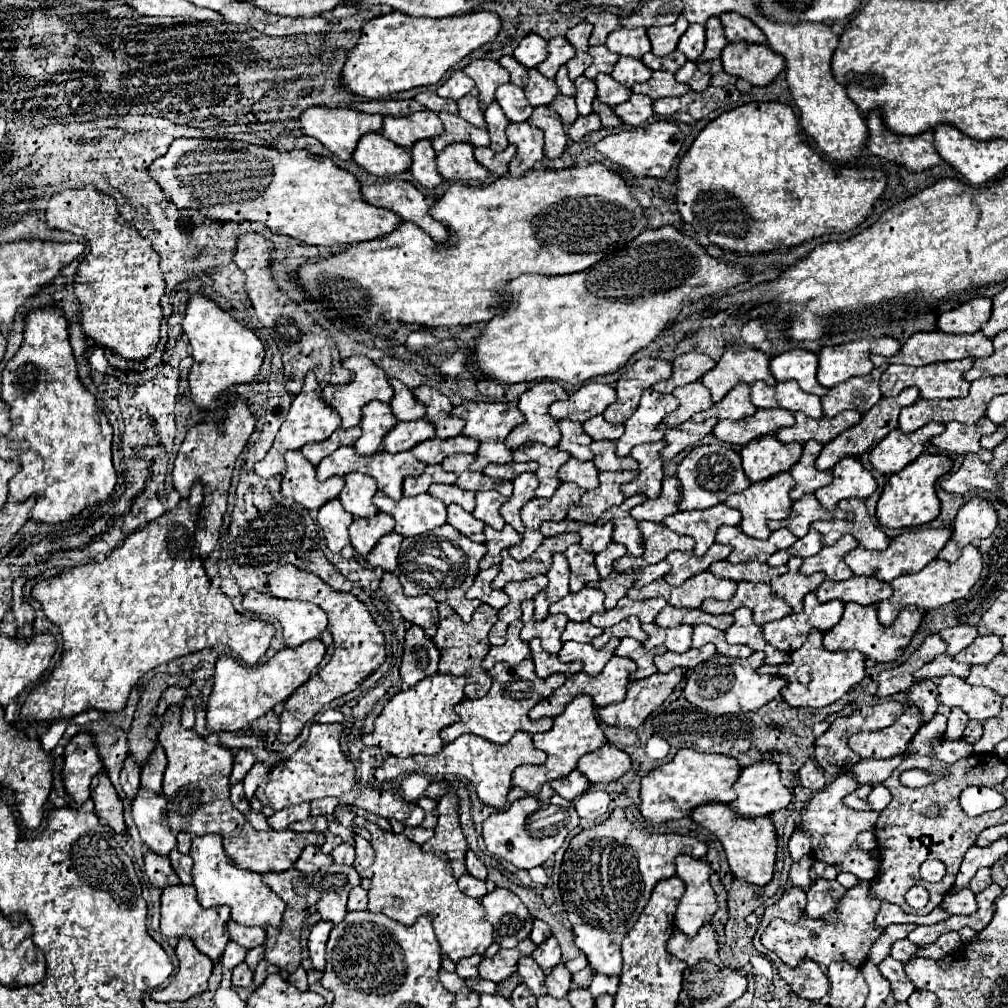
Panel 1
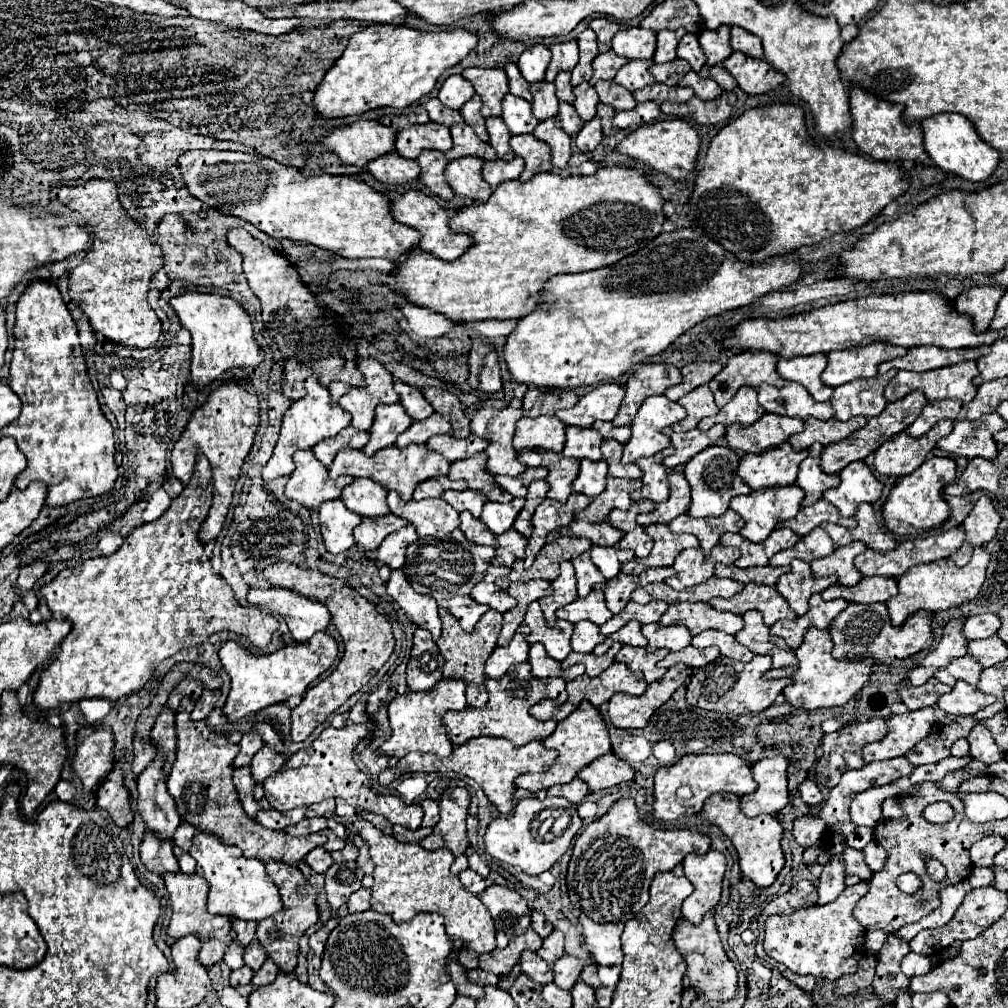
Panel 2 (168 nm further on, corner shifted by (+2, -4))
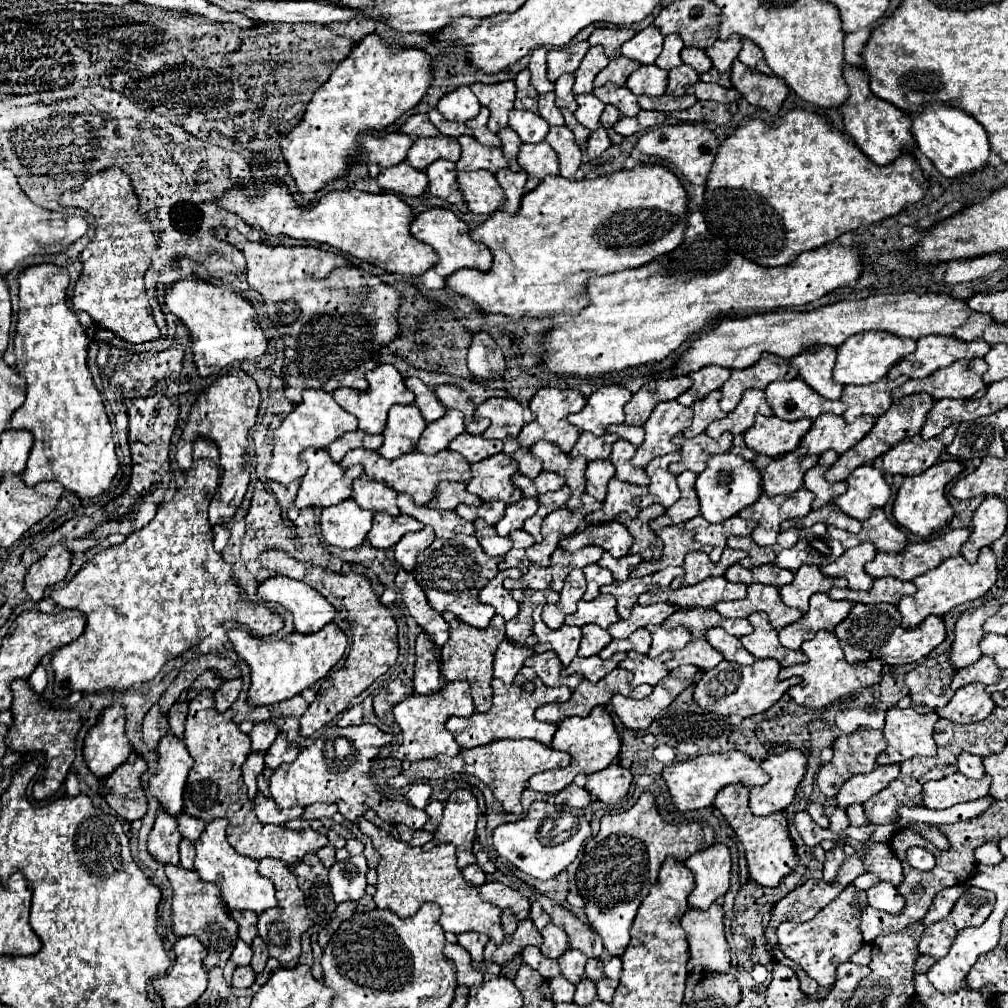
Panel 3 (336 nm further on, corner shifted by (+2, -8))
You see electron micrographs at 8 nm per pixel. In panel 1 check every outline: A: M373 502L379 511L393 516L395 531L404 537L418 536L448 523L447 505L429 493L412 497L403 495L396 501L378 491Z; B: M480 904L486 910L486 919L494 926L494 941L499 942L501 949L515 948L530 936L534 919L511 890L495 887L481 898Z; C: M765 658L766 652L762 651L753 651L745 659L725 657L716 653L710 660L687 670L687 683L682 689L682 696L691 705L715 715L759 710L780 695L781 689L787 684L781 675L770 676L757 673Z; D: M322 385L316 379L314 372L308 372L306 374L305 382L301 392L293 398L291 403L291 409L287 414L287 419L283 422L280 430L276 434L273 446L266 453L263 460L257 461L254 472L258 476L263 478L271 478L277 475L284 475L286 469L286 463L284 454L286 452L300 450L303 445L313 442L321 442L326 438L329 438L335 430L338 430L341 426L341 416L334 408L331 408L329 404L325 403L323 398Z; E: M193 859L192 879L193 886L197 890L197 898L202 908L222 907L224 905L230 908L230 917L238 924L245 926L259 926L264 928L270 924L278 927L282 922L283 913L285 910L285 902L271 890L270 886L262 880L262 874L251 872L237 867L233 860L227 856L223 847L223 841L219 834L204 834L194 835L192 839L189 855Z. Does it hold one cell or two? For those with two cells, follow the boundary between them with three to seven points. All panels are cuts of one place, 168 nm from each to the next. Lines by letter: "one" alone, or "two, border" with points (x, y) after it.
A: one
B: one
C: one
D: one
E: one

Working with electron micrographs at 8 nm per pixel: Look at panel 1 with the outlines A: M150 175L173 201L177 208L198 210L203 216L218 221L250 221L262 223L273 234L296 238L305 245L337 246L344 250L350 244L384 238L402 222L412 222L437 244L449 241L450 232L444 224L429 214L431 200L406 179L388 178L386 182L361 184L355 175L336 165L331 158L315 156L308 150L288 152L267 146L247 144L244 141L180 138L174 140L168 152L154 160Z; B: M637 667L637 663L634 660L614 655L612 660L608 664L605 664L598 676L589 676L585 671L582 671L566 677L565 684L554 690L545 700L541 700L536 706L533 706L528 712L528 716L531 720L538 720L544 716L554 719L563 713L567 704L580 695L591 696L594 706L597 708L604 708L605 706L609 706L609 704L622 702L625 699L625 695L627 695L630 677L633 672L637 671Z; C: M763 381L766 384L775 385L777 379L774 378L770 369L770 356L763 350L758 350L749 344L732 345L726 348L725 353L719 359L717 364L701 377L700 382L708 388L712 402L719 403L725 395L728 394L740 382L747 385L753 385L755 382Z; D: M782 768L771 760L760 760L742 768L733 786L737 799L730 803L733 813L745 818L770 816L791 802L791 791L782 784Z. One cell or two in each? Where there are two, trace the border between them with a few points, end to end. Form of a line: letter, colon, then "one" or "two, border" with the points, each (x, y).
A: two, border (362, 184), (361, 196), (365, 200), (373, 205), (389, 209), (404, 220)
B: one
C: one
D: one

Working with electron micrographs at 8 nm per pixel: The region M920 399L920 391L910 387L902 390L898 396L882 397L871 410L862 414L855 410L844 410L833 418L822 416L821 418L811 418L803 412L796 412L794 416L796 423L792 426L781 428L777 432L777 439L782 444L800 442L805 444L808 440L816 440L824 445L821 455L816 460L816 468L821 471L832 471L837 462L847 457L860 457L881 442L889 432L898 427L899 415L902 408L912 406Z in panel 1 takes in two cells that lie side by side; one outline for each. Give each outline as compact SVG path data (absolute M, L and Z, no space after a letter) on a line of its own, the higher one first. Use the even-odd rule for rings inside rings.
M910 387L902 390L898 396L882 397L871 410L862 414L861 420L852 428L841 432L831 442L824 445L821 450L821 455L816 460L816 468L821 471L832 471L837 462L847 457L860 457L874 447L874 445L881 442L889 432L898 427L899 415L902 408L912 406L920 399L920 391L917 388Z
M844 410L833 418L822 416L811 418L803 412L794 413L796 423L792 426L781 428L777 432L777 439L782 444L800 442L805 444L808 440L816 440L823 445L831 442L841 432L855 426L862 418L861 413L855 410Z

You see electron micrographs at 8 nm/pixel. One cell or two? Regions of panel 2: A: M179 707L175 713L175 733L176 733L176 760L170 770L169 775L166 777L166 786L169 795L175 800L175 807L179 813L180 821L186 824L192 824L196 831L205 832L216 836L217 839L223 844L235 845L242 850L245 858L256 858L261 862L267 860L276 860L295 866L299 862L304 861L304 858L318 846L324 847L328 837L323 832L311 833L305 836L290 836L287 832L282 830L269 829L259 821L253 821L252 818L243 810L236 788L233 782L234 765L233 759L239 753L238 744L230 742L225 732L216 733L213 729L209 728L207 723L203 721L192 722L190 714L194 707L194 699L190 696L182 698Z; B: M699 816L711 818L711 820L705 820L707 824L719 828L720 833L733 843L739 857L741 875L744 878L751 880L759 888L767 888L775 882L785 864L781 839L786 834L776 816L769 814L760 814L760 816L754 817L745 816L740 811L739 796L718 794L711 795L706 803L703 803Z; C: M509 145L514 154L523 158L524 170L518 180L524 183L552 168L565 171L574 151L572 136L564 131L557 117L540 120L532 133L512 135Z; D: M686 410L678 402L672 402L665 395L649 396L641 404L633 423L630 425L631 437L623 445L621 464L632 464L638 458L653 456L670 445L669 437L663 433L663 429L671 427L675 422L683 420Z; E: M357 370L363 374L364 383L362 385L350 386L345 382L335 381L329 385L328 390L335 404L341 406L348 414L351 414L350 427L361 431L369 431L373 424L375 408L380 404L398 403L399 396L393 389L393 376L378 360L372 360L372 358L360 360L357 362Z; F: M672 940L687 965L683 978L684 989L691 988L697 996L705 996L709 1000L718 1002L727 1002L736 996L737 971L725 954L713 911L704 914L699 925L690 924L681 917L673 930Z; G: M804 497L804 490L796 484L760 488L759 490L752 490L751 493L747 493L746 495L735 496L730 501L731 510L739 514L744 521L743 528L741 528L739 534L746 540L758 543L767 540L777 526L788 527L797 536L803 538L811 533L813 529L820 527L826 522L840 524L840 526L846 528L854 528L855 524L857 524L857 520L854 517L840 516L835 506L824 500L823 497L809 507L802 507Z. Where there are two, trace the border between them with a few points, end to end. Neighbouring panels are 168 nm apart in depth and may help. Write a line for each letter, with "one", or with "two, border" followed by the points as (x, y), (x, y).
A: one
B: one
C: two, border (531, 133), (549, 147), (550, 161), (553, 167)
D: one
E: one
F: one
G: two, border (801, 506), (792, 518), (778, 525)

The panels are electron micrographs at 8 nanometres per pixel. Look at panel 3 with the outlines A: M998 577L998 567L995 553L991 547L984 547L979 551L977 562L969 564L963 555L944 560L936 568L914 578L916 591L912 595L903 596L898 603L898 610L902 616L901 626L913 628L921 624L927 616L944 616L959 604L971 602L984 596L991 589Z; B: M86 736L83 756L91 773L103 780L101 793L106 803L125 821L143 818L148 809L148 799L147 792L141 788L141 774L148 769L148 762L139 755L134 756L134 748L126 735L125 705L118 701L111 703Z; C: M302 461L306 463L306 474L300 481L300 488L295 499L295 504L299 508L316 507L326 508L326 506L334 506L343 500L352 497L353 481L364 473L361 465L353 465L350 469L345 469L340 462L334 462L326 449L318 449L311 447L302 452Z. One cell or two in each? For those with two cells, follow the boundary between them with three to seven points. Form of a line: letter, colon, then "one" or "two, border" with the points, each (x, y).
A: one
B: two, border (133, 757), (115, 767), (102, 779)
C: one

